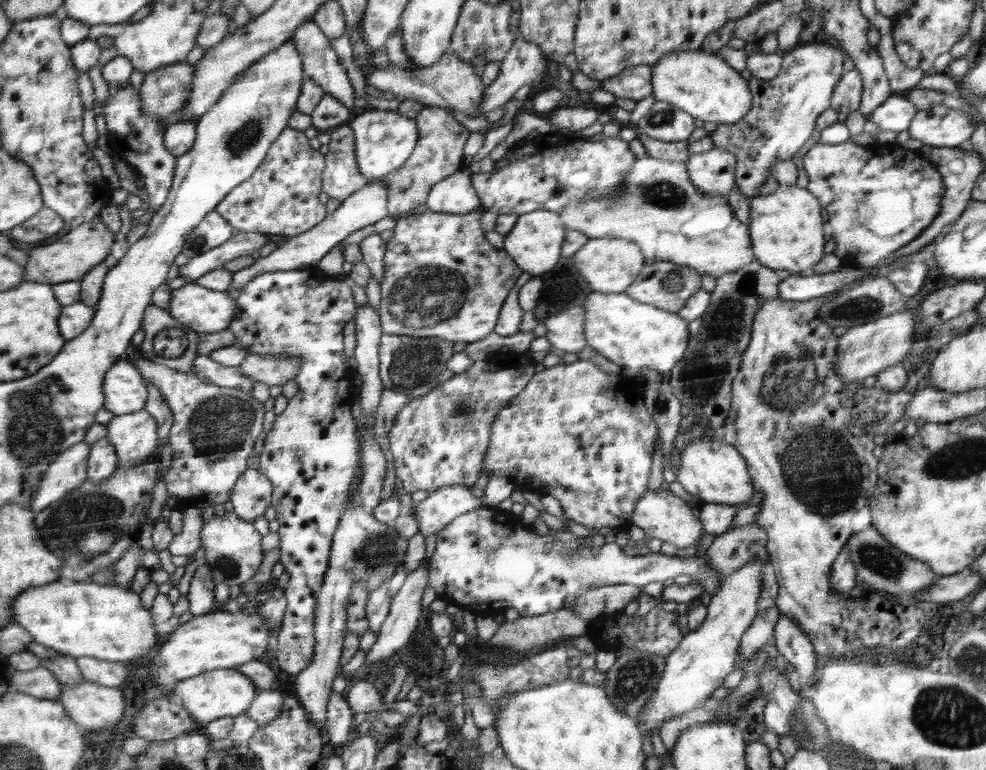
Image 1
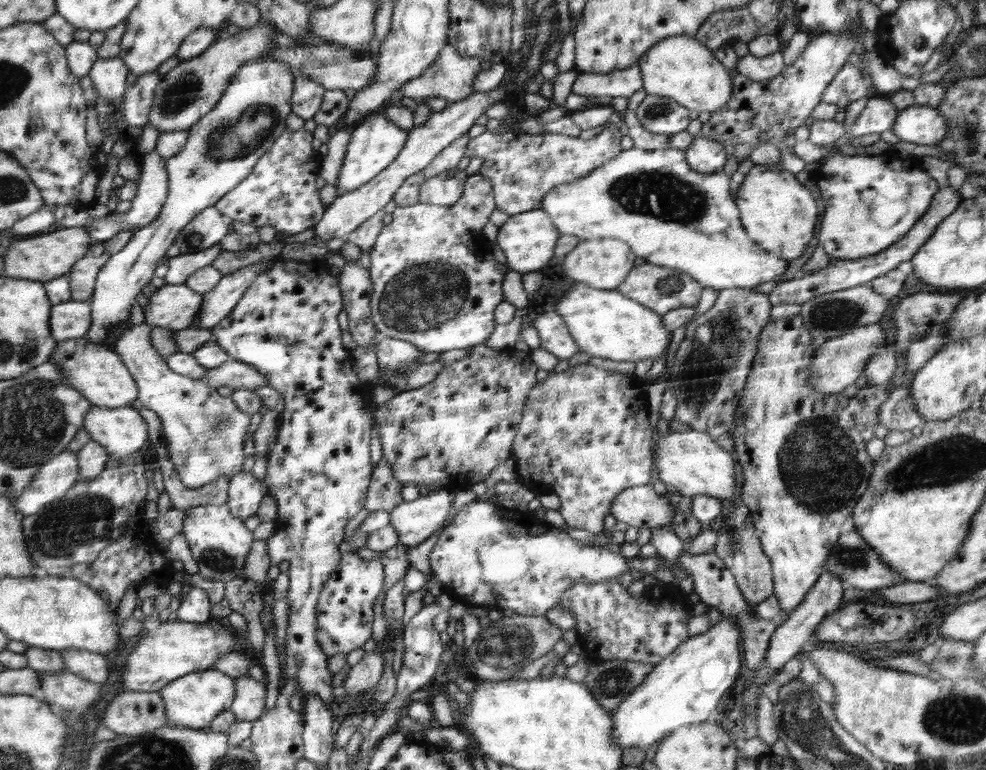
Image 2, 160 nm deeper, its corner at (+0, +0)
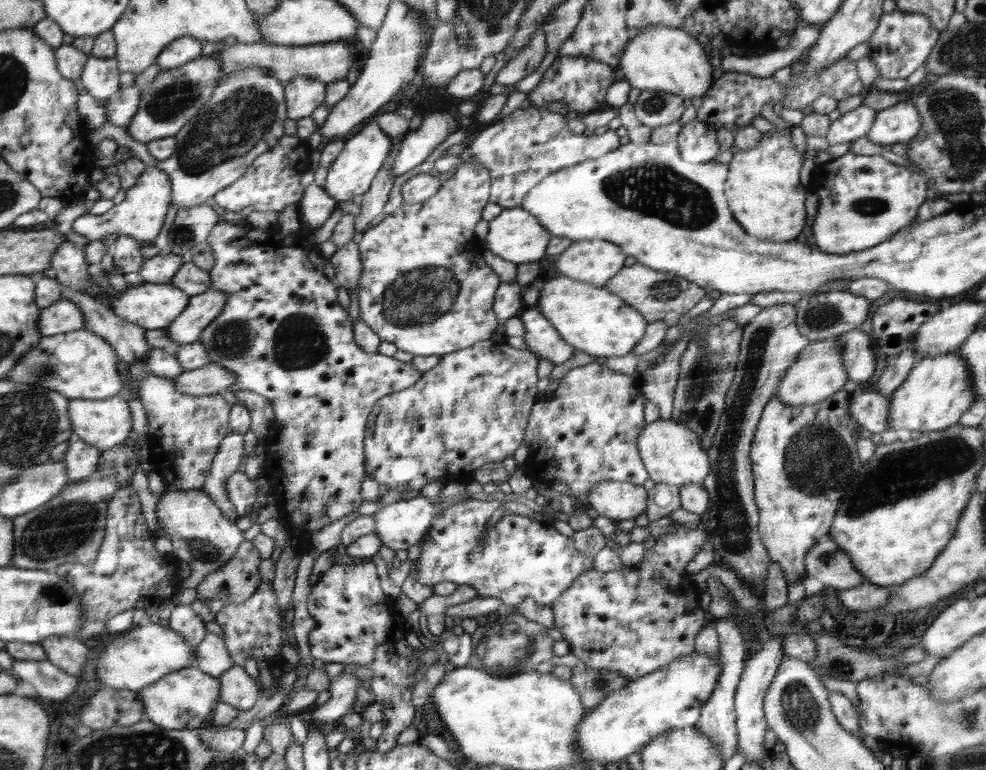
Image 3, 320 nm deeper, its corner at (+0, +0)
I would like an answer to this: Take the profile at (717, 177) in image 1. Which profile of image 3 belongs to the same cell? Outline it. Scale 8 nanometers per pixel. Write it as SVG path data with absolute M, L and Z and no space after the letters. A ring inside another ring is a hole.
M697 118L682 125L676 143L684 160L690 163L715 161L720 152L717 132L711 123L703 123Z

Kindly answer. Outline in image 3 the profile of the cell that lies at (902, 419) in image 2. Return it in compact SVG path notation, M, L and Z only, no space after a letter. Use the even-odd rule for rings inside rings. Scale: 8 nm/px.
M875 390L856 393L850 401L849 411L862 429L883 433L889 425L888 409L892 394L884 396Z

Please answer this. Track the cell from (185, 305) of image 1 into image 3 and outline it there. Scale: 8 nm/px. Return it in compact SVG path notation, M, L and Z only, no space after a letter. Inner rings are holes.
M144 283L140 286L128 287L119 297L106 296L103 301L107 303L112 311L120 318L128 322L134 322L146 329L162 329L174 322L175 318L190 304L191 295L187 291L180 290L170 283L153 284Z

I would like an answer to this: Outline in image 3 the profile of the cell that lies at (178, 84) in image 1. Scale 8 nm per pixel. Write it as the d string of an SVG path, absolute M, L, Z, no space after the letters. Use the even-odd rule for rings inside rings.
M134 85L123 87L101 103L106 108L107 122L114 126L127 127L138 110L141 92L142 88Z

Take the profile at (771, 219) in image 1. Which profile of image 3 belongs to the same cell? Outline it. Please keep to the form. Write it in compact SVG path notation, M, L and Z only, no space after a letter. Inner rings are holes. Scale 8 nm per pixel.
M775 128L774 134L765 134L752 150L741 150L733 154L728 162L728 176L724 185L732 214L741 222L749 235L772 242L790 242L802 232L806 210L806 192L800 186L800 168L806 153L792 146L790 129Z

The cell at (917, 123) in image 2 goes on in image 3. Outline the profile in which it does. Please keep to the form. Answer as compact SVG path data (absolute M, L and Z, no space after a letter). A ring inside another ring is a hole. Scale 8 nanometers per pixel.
M902 101L876 113L868 129L868 140L875 145L894 145L912 140L920 132L919 112L912 102Z

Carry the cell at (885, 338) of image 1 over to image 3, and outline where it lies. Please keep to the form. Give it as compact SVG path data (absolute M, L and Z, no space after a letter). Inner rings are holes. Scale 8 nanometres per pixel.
M837 339L812 342L798 353L797 359L786 369L775 394L789 406L806 406L828 398L842 390L847 381L846 369L841 359L841 344Z

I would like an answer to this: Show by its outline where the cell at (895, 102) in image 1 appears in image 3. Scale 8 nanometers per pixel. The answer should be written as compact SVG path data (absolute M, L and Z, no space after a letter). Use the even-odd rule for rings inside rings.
M860 105L850 112L841 114L831 122L826 140L830 145L837 145L863 138L868 134L877 112L878 110L869 106Z

